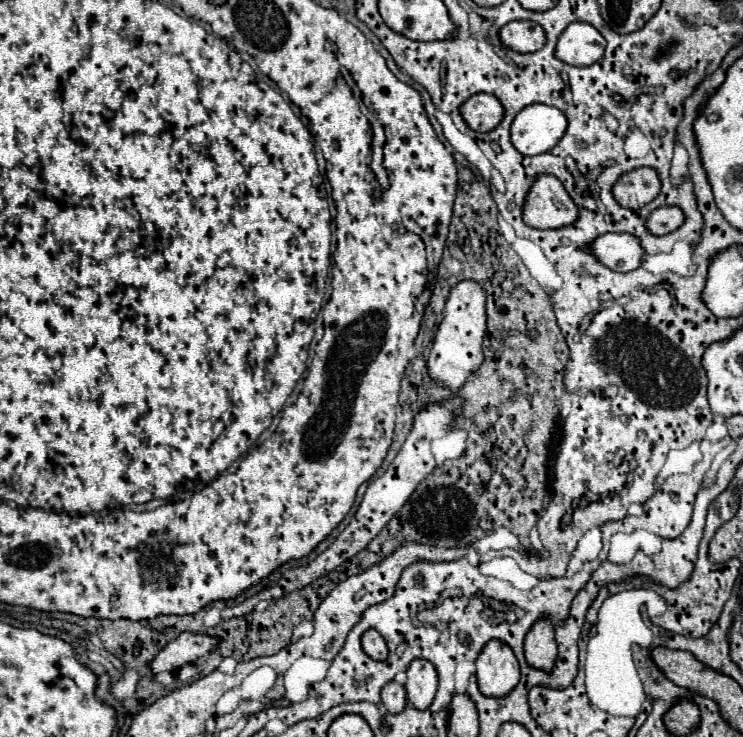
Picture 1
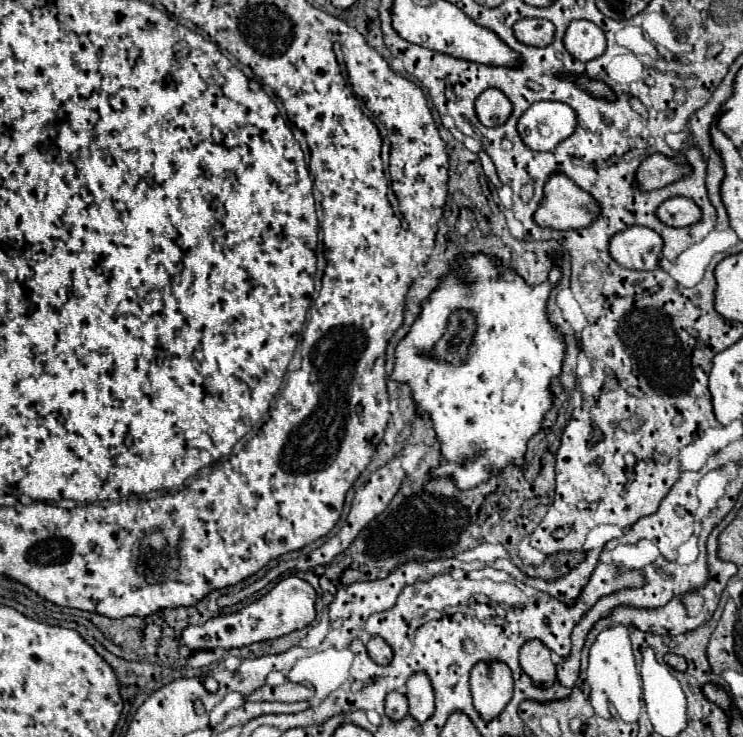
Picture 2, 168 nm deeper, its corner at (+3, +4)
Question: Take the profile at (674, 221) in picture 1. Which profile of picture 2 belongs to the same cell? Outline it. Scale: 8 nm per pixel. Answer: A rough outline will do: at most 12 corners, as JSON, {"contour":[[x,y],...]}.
{"contour":[[677,196],[659,206],[667,226],[691,226],[701,208],[691,198]]}

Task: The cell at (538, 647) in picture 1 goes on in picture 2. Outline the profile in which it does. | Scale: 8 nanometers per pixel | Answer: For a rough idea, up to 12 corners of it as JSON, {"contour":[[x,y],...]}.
{"contour":[[539,640],[521,648],[519,664],[539,688],[555,682],[551,652]]}

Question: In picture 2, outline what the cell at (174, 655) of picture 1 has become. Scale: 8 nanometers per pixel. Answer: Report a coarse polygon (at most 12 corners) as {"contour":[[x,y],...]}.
{"contour":[[291,574],[231,614],[183,630],[193,652],[243,648],[315,620],[315,588]]}

